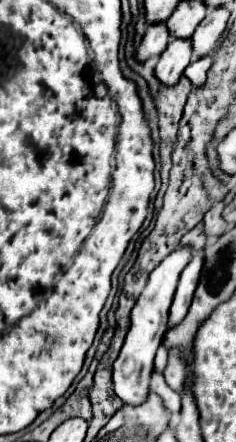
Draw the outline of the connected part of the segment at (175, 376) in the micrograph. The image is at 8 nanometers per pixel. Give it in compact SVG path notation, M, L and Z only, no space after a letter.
M170 354L170 360L168 360L168 368L164 370L164 378L166 378L166 384L172 386L172 390L180 390L182 388L182 382L184 382L184 370L186 366L174 356Z

